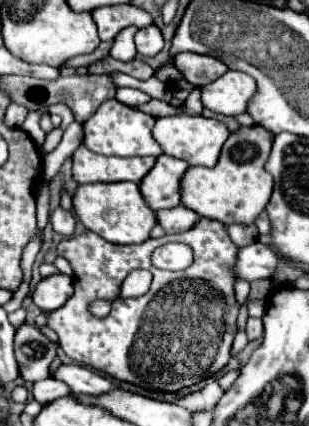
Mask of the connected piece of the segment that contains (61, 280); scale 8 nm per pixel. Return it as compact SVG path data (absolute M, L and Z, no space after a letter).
M56 274L42 278L32 294L32 300L44 312L52 312L64 306L64 302L72 296L72 278L66 274Z

